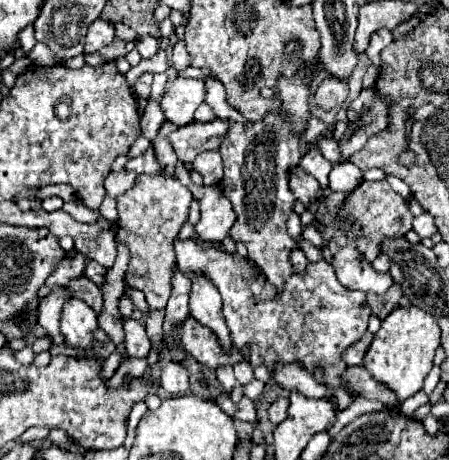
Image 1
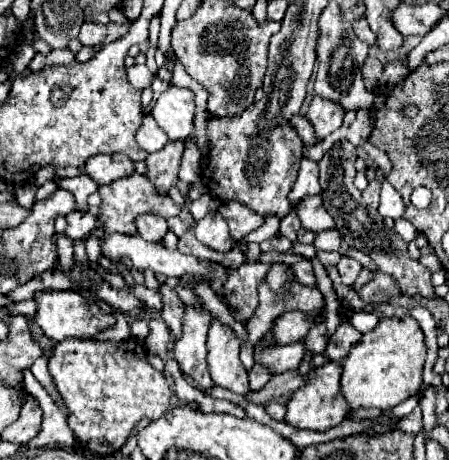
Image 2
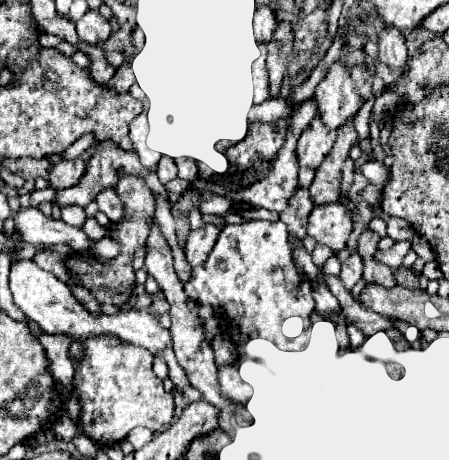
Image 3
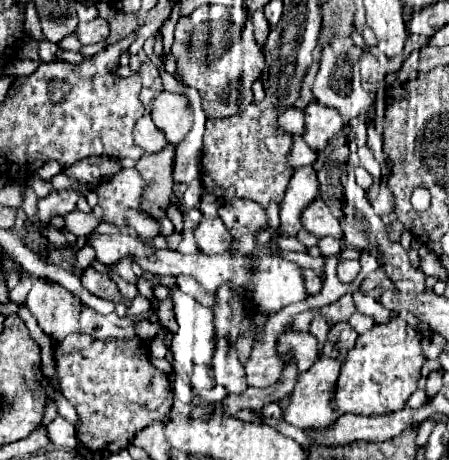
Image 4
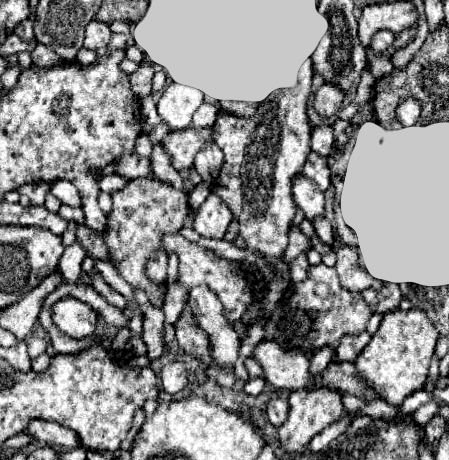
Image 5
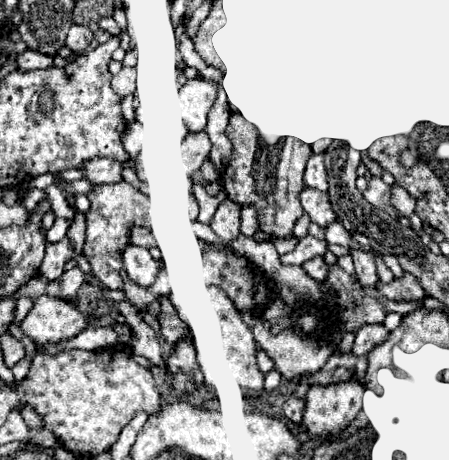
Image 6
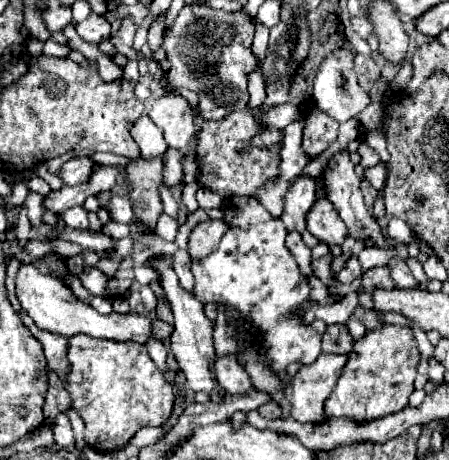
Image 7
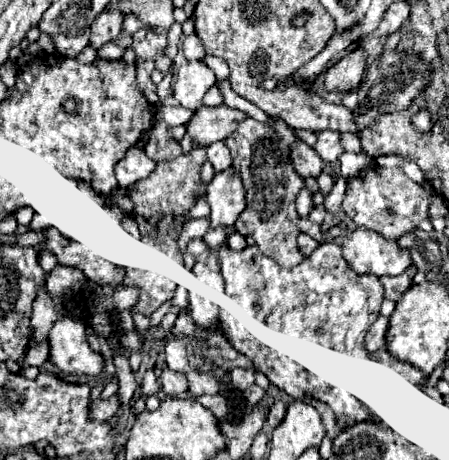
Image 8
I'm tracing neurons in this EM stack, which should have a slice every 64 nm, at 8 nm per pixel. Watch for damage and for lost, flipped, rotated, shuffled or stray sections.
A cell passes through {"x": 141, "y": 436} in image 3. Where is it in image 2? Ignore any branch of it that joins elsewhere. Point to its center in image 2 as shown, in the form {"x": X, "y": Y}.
{"x": 205, "y": 452}

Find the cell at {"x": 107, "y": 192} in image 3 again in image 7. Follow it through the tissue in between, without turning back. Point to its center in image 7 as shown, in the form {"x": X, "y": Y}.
{"x": 120, "y": 210}

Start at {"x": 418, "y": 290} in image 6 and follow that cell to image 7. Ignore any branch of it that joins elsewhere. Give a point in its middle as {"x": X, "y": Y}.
{"x": 378, "y": 277}

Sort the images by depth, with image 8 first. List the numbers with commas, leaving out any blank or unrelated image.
8, 1, 5, 6, 2, 4, 7, 3

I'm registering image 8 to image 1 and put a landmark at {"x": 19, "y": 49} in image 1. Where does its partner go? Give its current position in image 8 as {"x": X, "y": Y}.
{"x": 23, "y": 43}

